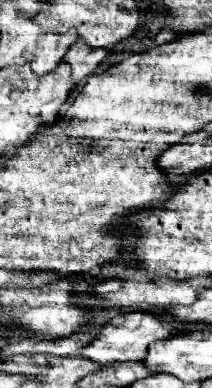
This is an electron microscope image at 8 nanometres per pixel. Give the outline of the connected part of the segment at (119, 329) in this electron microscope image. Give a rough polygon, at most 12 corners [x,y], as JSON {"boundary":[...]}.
{"boundary":[[143,311],[105,323],[81,357],[109,367],[145,359],[175,323]]}

